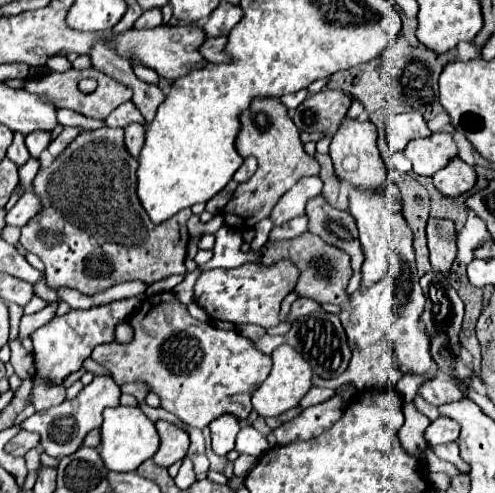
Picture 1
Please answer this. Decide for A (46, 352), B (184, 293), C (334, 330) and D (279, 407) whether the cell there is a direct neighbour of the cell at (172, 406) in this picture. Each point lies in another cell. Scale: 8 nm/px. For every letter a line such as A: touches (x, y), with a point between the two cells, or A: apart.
A: touches (100, 344)
B: touches (178, 298)
C: touches (259, 350)
D: touches (268, 373)

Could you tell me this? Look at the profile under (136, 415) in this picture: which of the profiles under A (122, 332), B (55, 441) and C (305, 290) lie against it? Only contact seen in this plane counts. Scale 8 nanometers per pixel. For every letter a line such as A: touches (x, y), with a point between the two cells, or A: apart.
A: apart
B: touches (102, 413)
C: apart

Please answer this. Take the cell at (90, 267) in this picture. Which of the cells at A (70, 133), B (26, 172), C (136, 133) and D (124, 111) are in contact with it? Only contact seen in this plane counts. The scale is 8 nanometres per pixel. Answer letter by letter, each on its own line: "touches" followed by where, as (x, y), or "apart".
A: touches (67, 146)
B: touches (33, 178)
C: touches (126, 147)
D: touches (115, 127)

